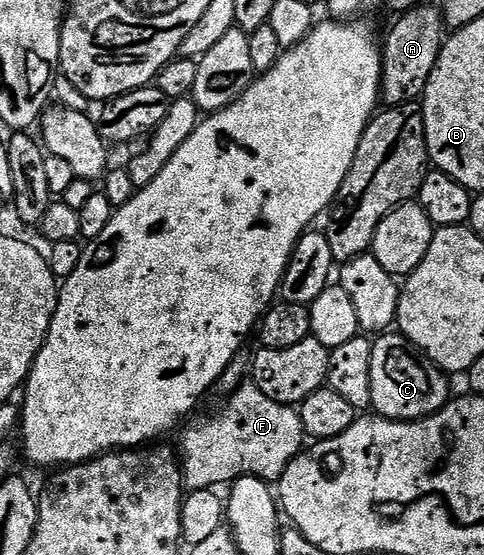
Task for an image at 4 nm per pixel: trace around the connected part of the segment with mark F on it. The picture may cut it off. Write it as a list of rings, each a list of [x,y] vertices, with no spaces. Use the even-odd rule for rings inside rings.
[[[251,383],[240,385],[223,405],[219,414],[198,420],[182,439],[180,458],[185,488],[216,489],[243,476],[277,482],[306,441],[299,412],[293,406],[274,403]]]

